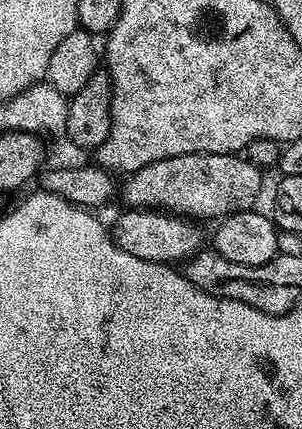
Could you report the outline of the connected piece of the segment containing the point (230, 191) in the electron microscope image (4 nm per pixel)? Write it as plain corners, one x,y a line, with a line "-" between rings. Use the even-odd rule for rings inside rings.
184,154
182,157
164,158
163,161
155,161
144,166
143,169
130,172
128,179
124,185
121,185
121,197
126,201
125,205
133,209
158,209
166,210
170,213
179,214
183,217
190,217
199,221
201,219
221,219
226,215
234,215
240,211
251,211
258,206
257,198
261,195
261,175
263,175
262,168
256,167
249,159
242,157
240,154
223,155
223,154

